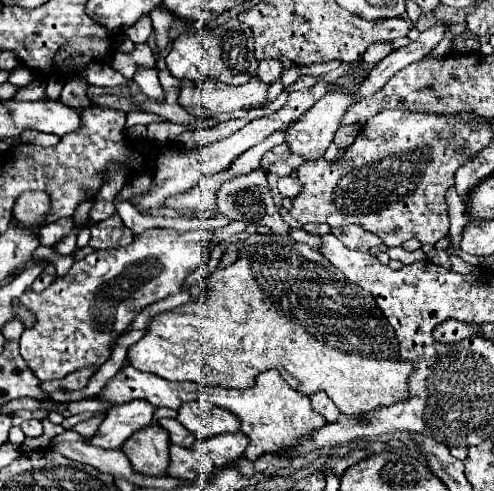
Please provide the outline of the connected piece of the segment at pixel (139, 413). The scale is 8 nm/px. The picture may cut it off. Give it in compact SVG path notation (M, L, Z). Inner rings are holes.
M134 399L124 405L112 407L100 423L96 435L88 439L88 443L102 449L120 449L134 431L152 423L154 411L156 407L142 399Z

